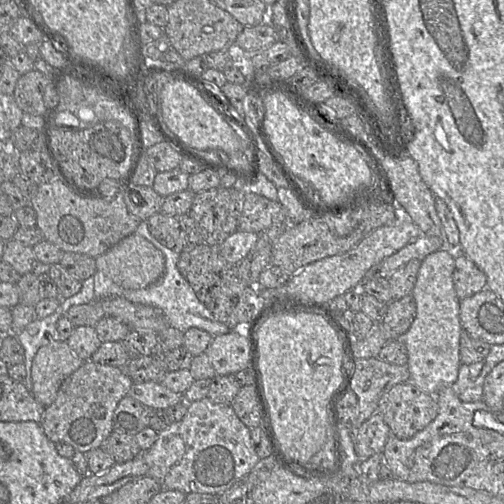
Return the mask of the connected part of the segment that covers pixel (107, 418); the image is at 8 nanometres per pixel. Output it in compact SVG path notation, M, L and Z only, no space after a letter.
M86 360L64 379L54 402L45 407L39 423L54 443L67 443L82 453L99 448L113 431L114 411L120 400L128 395L132 384L132 380L119 367Z

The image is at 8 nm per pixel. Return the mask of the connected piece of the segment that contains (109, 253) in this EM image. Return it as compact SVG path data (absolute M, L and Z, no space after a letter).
M132 233L95 258L96 271L102 272L125 289L142 289L156 283L165 273L165 257L150 241Z

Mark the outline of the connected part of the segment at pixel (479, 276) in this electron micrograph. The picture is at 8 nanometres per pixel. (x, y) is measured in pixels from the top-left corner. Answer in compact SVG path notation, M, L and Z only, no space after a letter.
M456 252L453 282L459 300L487 288L486 275L462 252Z

